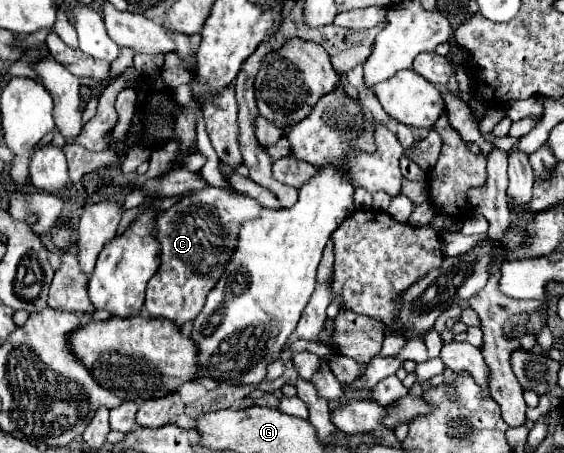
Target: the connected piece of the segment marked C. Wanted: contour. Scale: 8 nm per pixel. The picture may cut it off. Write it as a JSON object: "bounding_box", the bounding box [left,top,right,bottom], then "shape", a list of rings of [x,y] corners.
{"bounding_box":[144,187,260,325],"shape":[[[218,187],[192,191],[170,211],[156,219],[156,231],[162,245],[160,269],[147,284],[144,306],[150,317],[164,317],[176,325],[192,321],[206,301],[206,295],[218,283],[230,253],[238,241],[238,225],[260,215],[260,203],[248,195],[232,195]]]}

